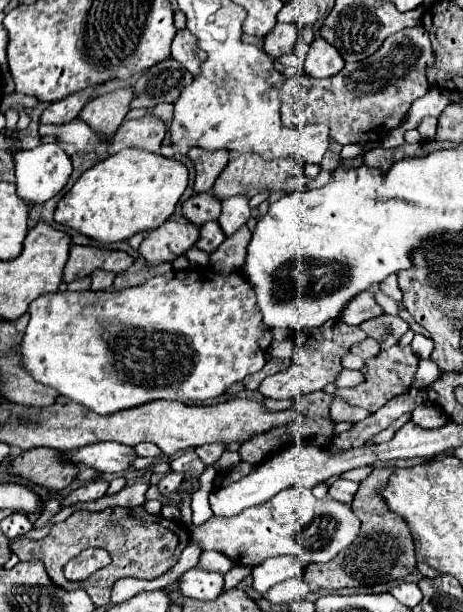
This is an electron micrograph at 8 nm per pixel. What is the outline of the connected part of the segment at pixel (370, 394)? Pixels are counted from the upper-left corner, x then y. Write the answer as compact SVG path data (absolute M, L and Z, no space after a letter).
M394 345L394 349L386 349L372 359L366 359L364 369L362 369L364 383L360 383L358 387L340 389L340 397L354 407L364 407L370 413L376 413L392 397L402 395L410 389L412 379L414 379L414 371L416 371L416 363L418 363L418 359L416 359L416 355L412 353L410 347Z

